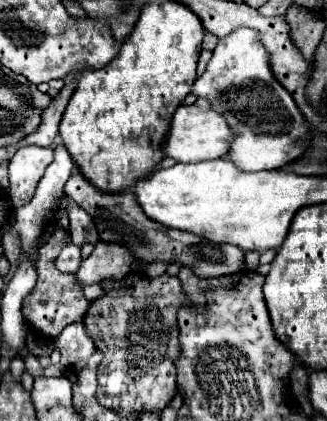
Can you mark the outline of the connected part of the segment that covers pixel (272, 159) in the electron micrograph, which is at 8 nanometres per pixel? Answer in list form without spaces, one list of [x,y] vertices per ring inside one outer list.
[[[239,27],[219,39],[205,73],[193,83],[193,93],[207,99],[211,109],[227,119],[235,137],[223,159],[229,159],[241,171],[279,169],[301,157],[309,145],[309,125],[293,97],[275,79],[269,53],[255,29]]]

